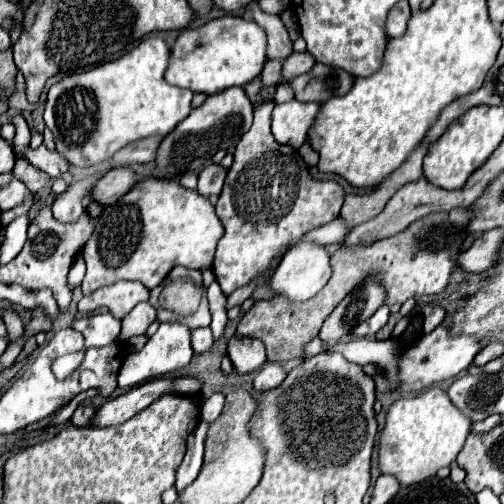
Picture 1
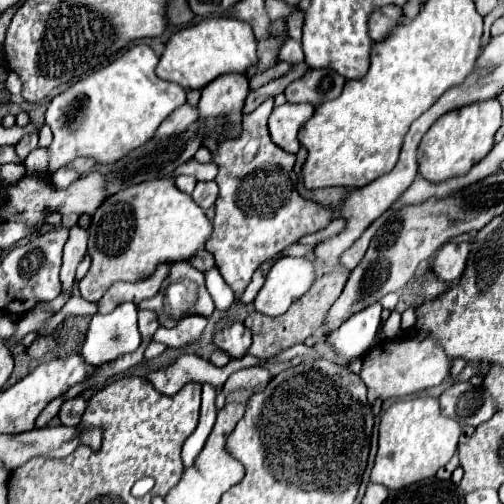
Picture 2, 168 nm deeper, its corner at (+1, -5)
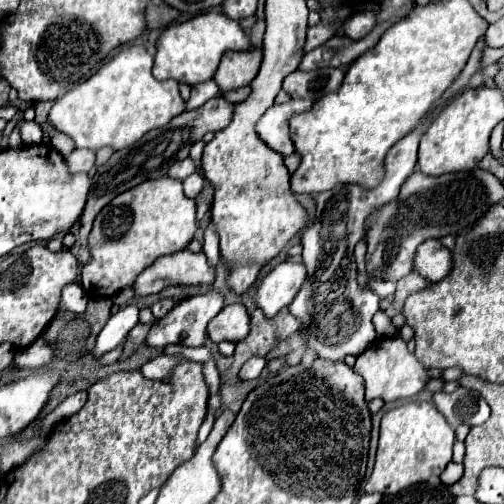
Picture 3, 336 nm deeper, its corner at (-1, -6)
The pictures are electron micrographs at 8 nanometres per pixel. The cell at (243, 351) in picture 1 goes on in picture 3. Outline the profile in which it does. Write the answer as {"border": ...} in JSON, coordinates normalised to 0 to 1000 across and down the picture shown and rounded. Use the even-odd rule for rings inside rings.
{"border":[[[456,603],[413,643],[413,667],[421,679],[480,679],[496,659],[496,627],[480,603]]]}

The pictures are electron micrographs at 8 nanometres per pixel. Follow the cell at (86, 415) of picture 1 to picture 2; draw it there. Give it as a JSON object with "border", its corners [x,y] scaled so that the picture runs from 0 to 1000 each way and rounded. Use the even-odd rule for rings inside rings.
{"border":[[[155,784],[155,788],[135,792],[135,796],[123,800],[119,819],[115,819],[115,831],[119,831],[119,839],[131,843],[131,847],[147,847],[147,843],[159,839],[167,815],[171,815],[171,792]]]}

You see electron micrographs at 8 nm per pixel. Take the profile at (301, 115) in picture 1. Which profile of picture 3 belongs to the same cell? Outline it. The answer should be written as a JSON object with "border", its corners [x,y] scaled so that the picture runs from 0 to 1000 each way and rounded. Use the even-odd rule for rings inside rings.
{"border":[[[575,198],[567,206],[544,206],[508,246],[512,270],[548,302],[571,310],[583,302],[575,274],[575,234],[619,214],[619,198]]]}

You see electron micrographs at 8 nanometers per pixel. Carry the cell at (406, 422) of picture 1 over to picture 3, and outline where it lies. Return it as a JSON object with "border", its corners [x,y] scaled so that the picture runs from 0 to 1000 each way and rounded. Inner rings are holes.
{"border":[[[821,794],[770,813],[758,825],[750,905],[726,976],[786,980],[825,956],[845,956],[857,940],[877,940],[897,909],[901,873],[901,849],[857,798]]]}

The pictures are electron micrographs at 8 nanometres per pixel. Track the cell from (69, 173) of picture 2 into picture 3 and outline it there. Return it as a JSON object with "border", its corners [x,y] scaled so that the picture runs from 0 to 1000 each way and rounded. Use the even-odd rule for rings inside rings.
{"border":[[[147,298],[139,310],[131,310],[131,329],[135,341],[143,345],[159,345],[159,341],[179,341],[179,333],[187,329],[187,302],[183,298]]]}

